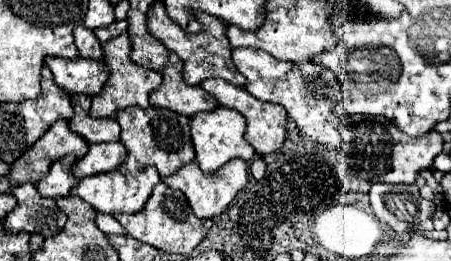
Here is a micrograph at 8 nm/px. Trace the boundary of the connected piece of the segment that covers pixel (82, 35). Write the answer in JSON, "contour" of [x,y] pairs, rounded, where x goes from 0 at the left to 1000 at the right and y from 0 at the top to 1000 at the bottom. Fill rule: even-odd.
{"contour":[[[177,100],[169,107],[164,123],[164,161],[169,161],[169,184],[177,199],[182,222],[200,222],[200,230],[226,230],[231,222],[231,199],[226,199],[226,176],[222,161],[213,153],[208,123]]]}

